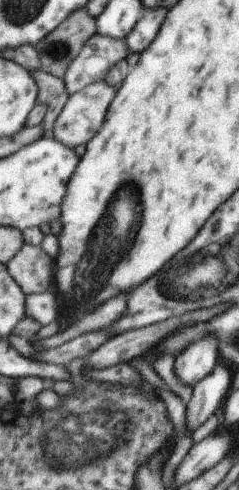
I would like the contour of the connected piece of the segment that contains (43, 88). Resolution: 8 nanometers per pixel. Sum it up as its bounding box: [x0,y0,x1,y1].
[29,69,70,135]

